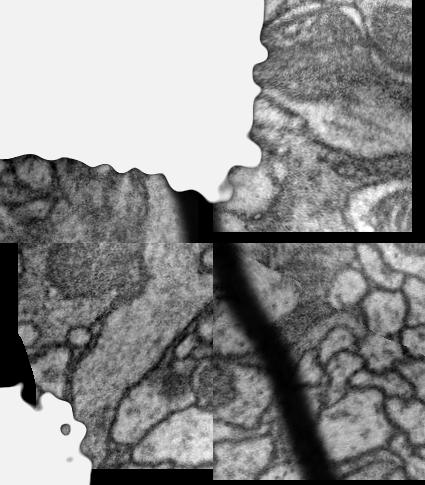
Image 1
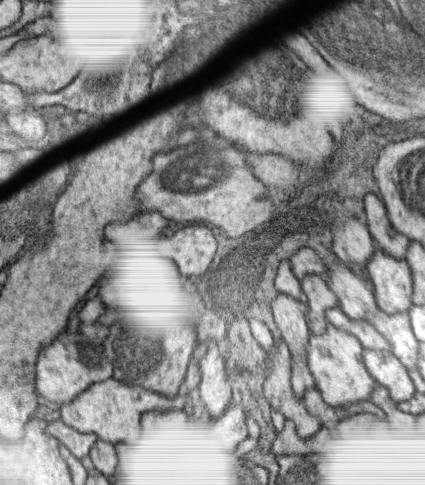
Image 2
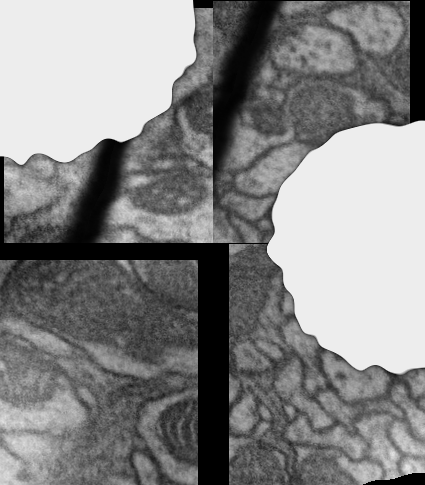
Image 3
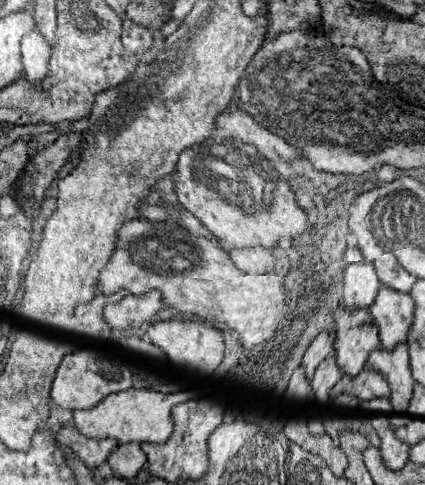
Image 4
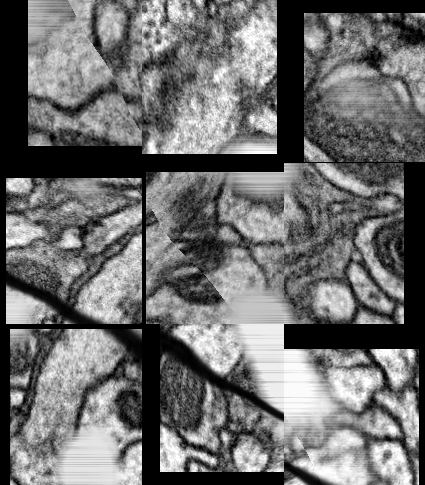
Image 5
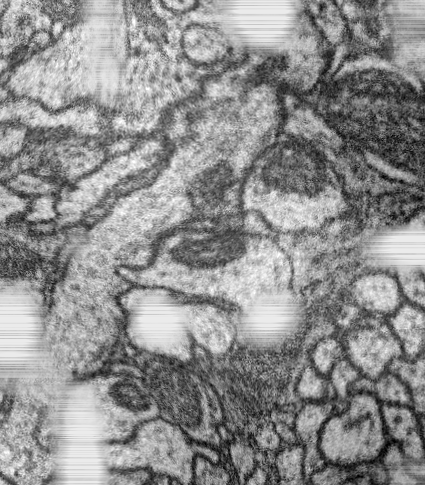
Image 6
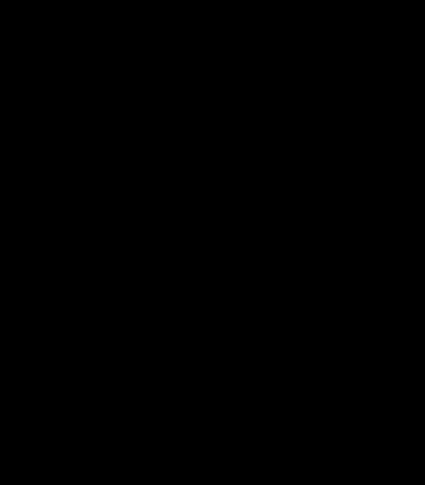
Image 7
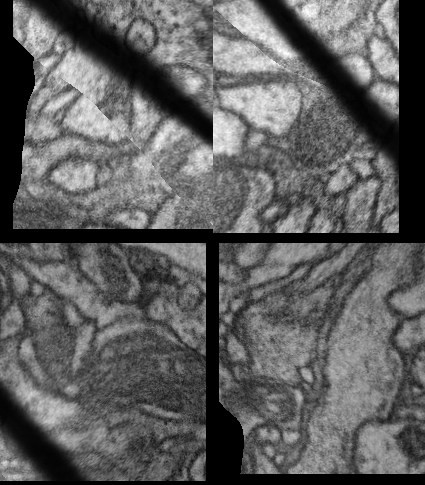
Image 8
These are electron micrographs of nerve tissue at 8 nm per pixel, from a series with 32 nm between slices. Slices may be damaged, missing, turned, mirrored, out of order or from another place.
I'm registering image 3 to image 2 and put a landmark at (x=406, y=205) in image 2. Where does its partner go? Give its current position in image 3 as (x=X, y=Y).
(x=176, y=458)

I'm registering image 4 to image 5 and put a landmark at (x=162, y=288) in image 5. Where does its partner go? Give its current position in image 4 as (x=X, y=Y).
(x=112, y=255)

